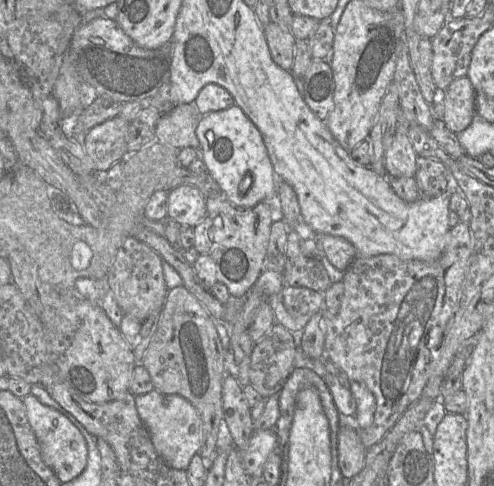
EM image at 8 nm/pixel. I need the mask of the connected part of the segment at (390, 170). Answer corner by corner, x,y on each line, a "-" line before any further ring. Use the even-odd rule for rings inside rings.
397,124
393,141
384,157
387,176
415,178
418,169
417,158
418,155
415,153
408,136
400,130
400,125

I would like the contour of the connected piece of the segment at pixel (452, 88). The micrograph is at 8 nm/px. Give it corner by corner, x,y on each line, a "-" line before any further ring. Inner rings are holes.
468,77
455,79
444,91
443,120
447,127
458,134
465,130
476,114
473,86

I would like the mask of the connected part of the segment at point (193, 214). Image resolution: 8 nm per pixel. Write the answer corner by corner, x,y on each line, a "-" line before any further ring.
181,185
169,191
168,218
180,225
194,227
206,216
208,216
206,199
197,187

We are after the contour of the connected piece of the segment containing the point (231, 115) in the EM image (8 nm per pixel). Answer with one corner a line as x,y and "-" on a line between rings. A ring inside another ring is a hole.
237,104
202,116
196,135
209,173
234,206
251,209
263,201
270,201
277,195
274,169
262,134
-
246,174
251,174
252,184
246,193
241,194
239,187

